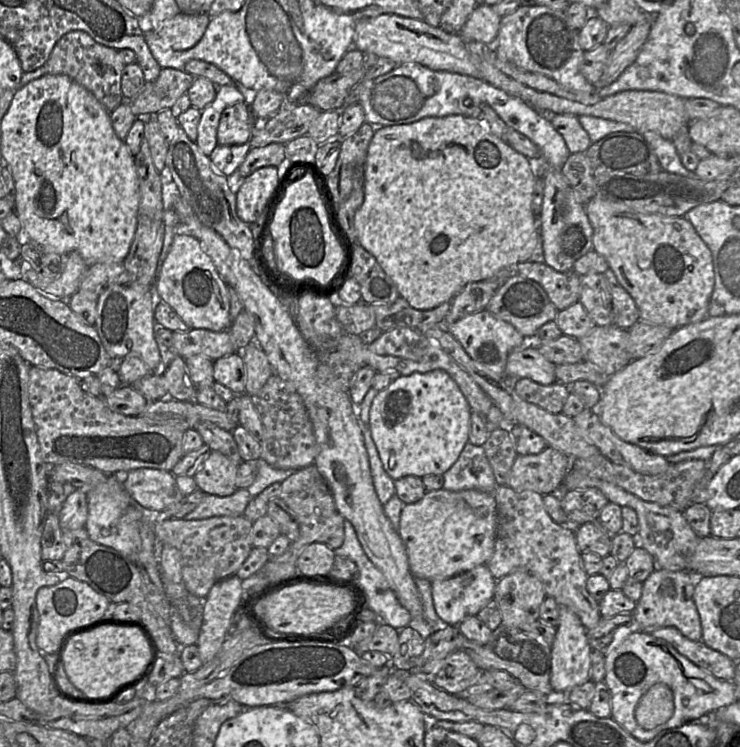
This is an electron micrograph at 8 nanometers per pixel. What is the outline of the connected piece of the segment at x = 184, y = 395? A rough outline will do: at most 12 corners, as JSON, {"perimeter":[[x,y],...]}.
{"perimeter":[[176,356],[161,375],[168,397],[197,403],[197,388],[184,358]]}

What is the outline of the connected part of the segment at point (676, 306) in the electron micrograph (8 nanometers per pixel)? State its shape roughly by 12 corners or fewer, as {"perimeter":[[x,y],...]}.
{"perimeter":[[584,205],[640,320],[707,318],[710,249],[685,217]]}

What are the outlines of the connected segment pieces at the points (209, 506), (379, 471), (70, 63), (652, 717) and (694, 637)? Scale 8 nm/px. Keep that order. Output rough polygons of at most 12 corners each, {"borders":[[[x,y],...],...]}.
{"borders":[[[206,494],[184,519],[242,516],[253,496]],[[360,423],[373,485],[384,505],[396,495],[394,480],[383,468],[369,423]],[[74,30],[23,86],[66,75],[111,113],[126,100],[118,50]],[[658,683],[638,702],[639,726],[652,730],[673,713],[673,693]],[[656,569],[631,613],[634,629],[674,627],[702,641],[696,575]]]}

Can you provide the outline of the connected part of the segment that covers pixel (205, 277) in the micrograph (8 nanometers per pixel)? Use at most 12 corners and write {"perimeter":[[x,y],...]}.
{"perimeter":[[176,234],[157,293],[190,329],[230,328],[226,282]]}

